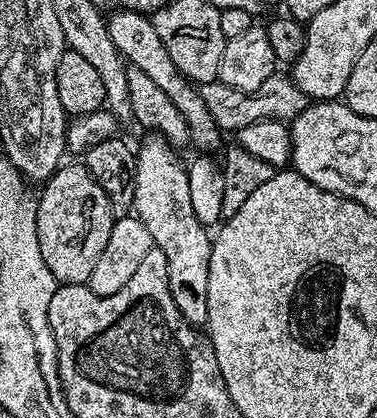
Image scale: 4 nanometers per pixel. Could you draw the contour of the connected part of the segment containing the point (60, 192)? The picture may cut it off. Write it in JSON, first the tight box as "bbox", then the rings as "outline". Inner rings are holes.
{"bbox":[37,162,115,284],"outline":[[[69,162],[58,167],[42,186],[46,187],[39,191],[37,201],[39,253],[43,253],[43,261],[47,261],[47,269],[51,269],[58,284],[88,284],[91,269],[95,269],[99,253],[103,253],[107,246],[107,237],[111,237],[111,229],[115,222],[113,206],[107,193],[103,193],[99,181],[91,177],[84,162]]]}

